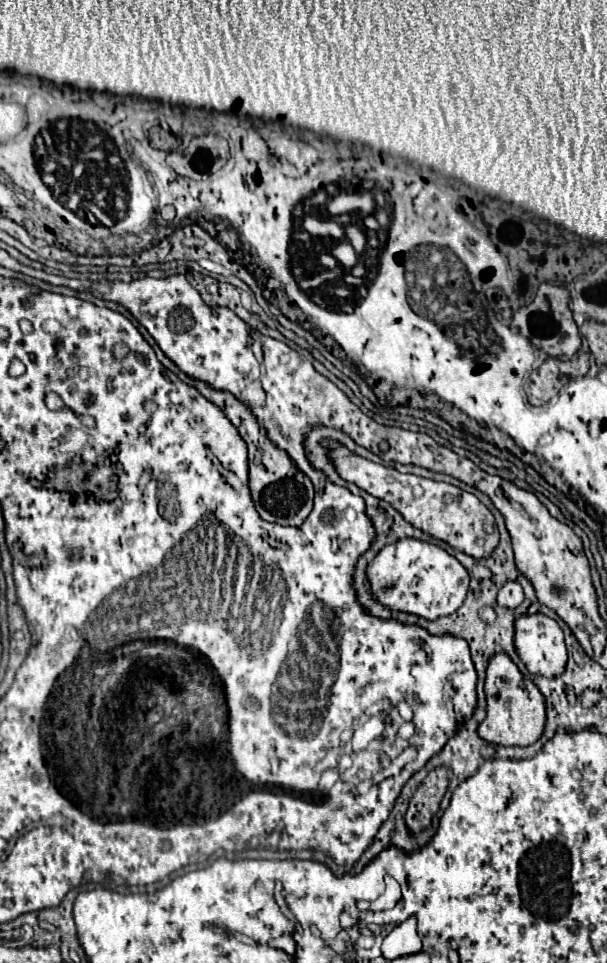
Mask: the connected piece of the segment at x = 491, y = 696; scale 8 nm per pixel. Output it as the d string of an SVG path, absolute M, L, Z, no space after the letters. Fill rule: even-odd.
M498 652L490 662L486 678L486 700L486 720L478 728L478 734L484 736L484 740L502 746L530 746L542 736L546 724L544 694L532 680L526 680L520 674L520 670L508 656L504 656L504 652Z

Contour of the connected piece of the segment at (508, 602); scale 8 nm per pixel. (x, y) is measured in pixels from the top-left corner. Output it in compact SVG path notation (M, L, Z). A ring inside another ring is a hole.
M508 582L498 592L498 604L506 606L510 610L514 610L516 606L520 606L522 600L524 600L524 592L522 592L522 586L516 584L516 582Z

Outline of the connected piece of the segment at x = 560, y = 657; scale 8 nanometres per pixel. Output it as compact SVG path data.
M540 612L518 616L516 622L514 622L514 638L516 638L516 642L514 642L516 654L524 662L524 666L528 668L530 674L544 676L544 678L556 678L564 672L566 662L568 662L568 652L566 652L566 646L564 646L562 628L556 624L556 620L546 618Z

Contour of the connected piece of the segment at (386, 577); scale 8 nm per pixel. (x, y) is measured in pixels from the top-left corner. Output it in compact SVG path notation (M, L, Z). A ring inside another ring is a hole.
M398 540L380 550L368 566L368 580L372 594L392 610L418 614L428 620L456 612L470 590L470 576L466 568L450 556L444 548L422 540Z

